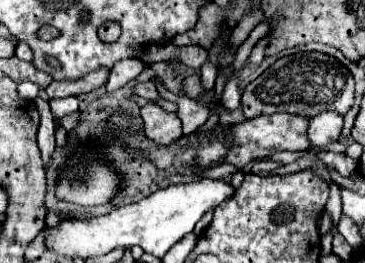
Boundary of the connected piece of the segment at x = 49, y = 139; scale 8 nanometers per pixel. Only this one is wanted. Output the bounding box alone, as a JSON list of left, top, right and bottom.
[35,97,55,168]

